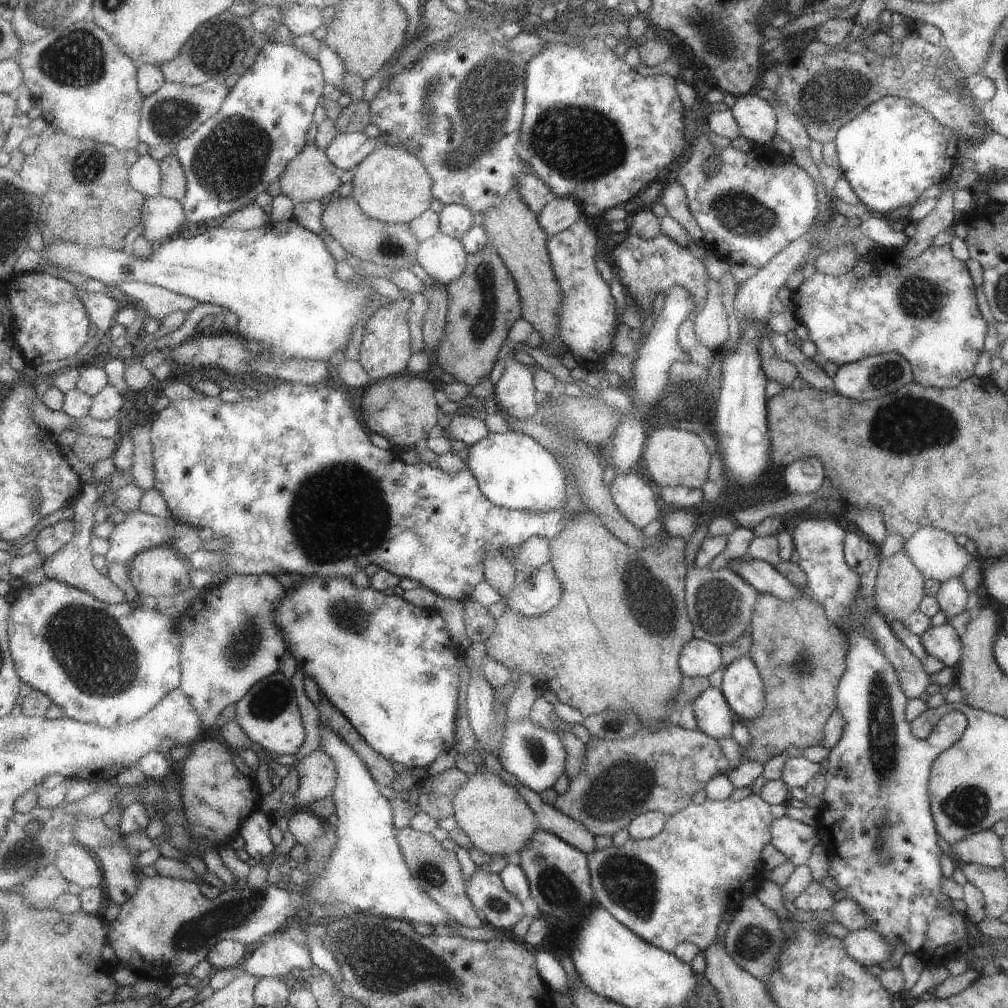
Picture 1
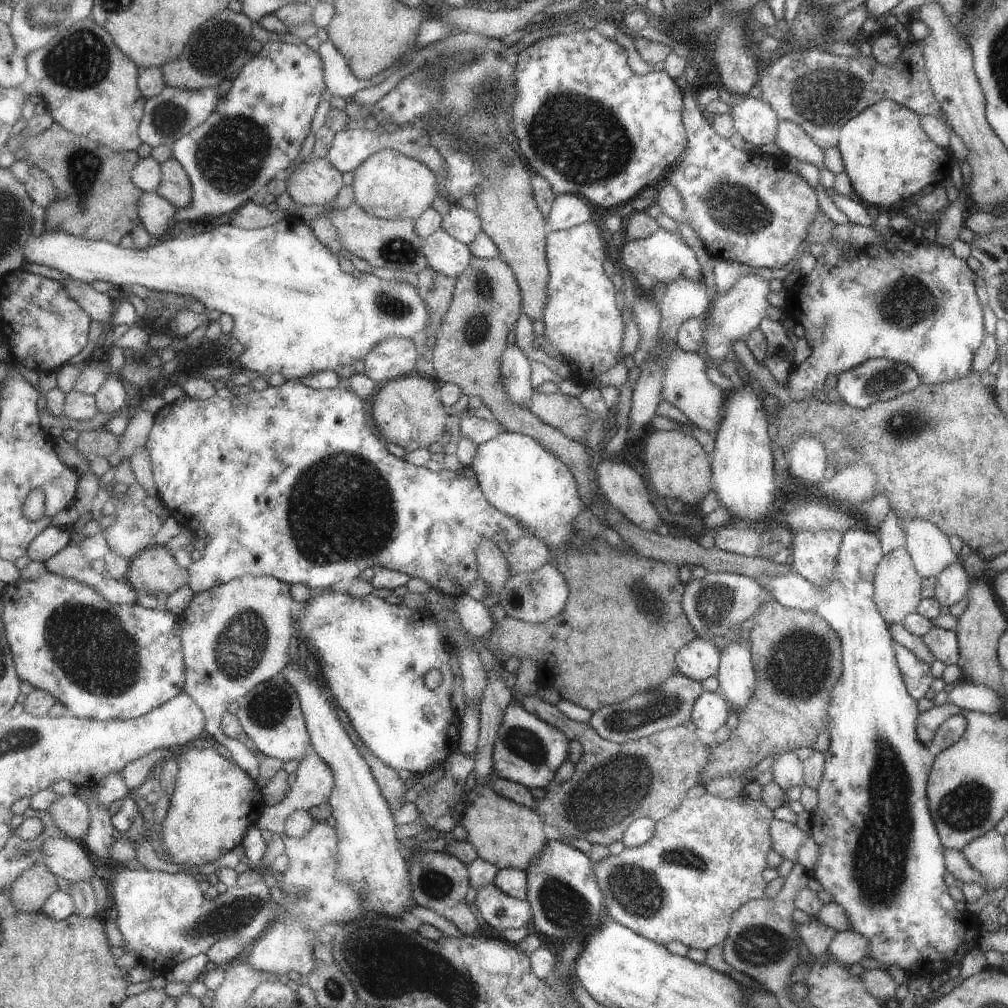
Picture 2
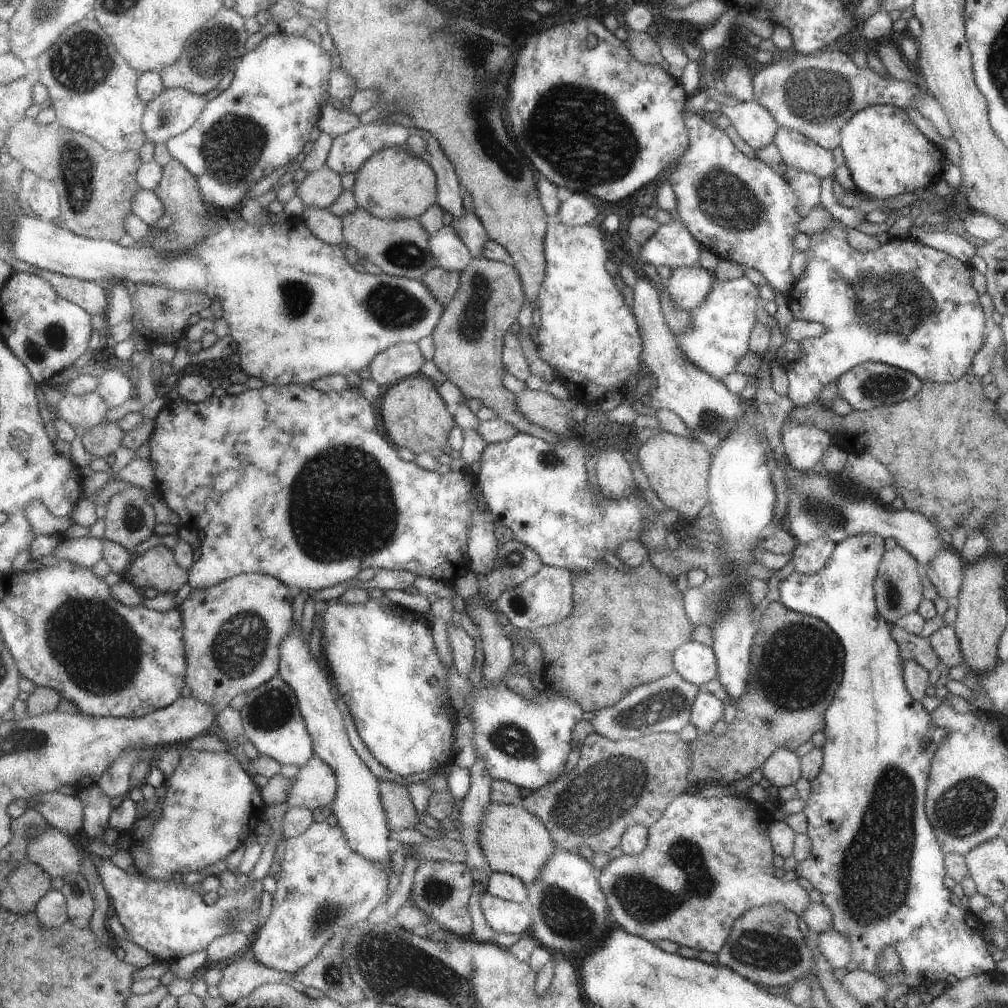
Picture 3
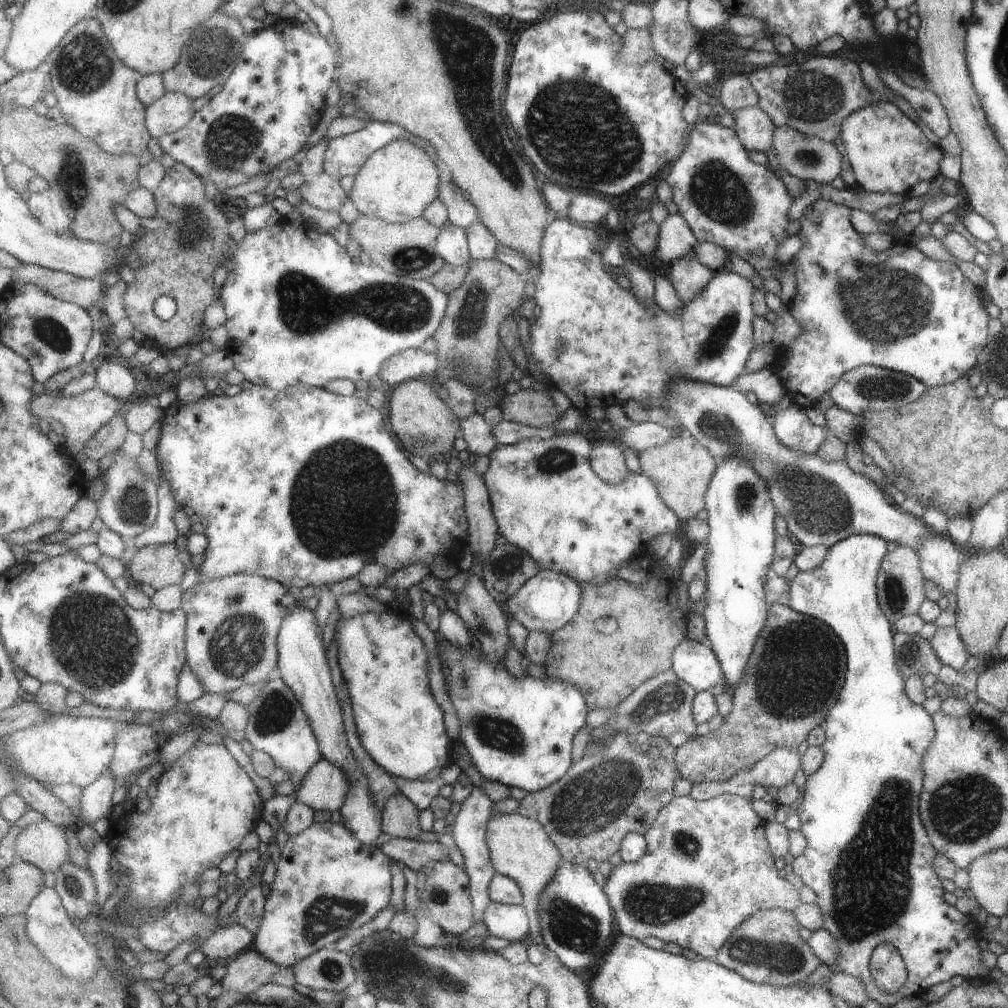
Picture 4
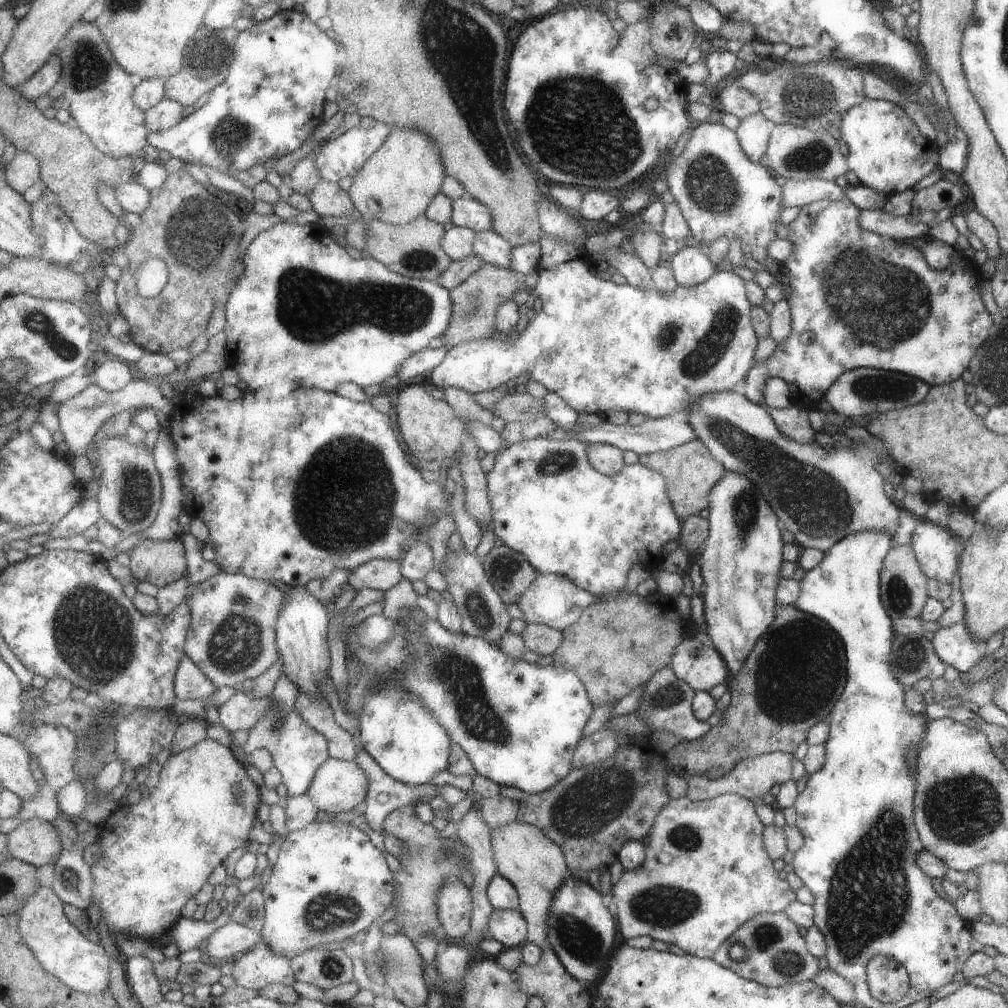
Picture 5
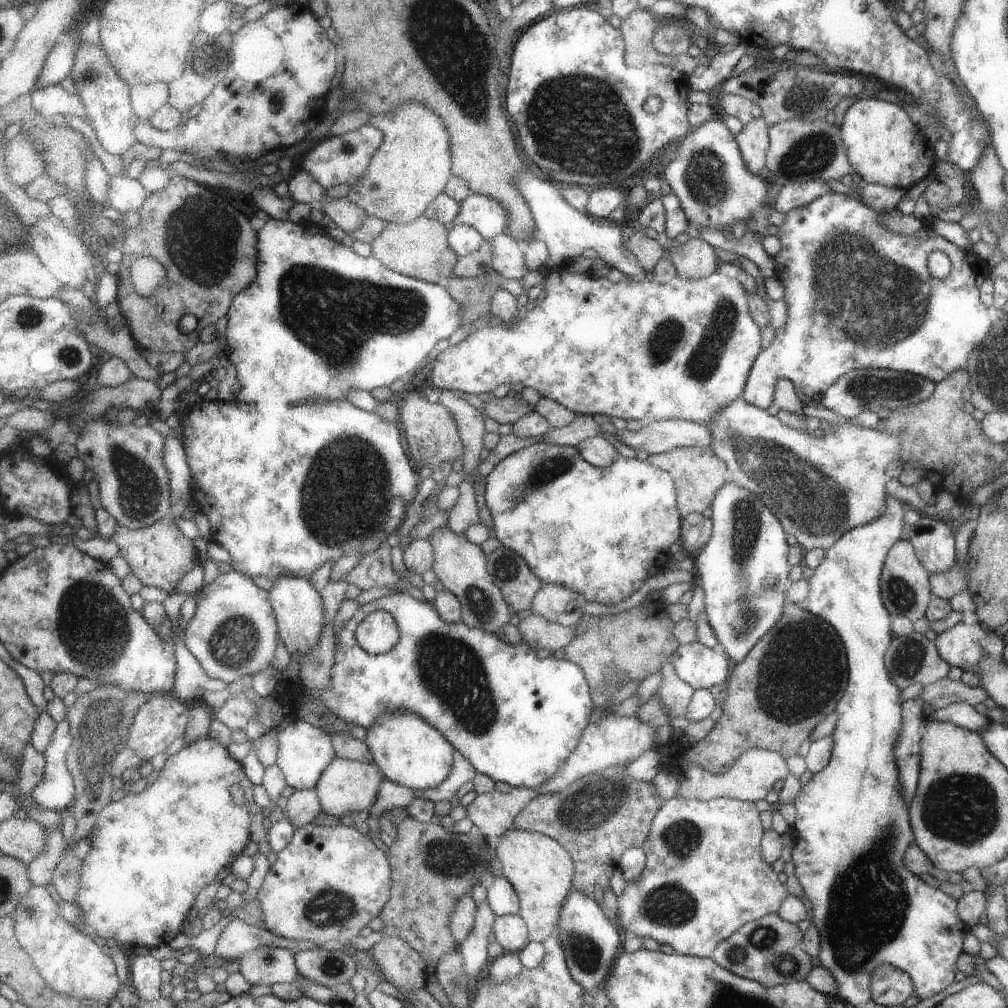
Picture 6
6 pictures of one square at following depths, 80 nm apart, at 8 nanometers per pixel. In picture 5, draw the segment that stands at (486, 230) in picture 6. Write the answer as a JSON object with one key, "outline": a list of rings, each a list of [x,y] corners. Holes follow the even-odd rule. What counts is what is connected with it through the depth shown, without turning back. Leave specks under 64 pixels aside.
{"outline":[[[464,195],[453,200],[453,218],[450,225],[468,227],[476,232],[493,230],[493,214],[491,214],[491,208]]]}

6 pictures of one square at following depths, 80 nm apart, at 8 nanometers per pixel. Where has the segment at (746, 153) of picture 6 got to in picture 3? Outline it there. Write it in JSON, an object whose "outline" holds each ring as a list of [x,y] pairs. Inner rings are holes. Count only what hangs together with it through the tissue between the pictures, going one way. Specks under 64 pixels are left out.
{"outline":[[[720,99],[718,110],[728,118],[739,138],[750,148],[763,148],[772,142],[777,123],[771,113],[755,101],[727,102]]]}

